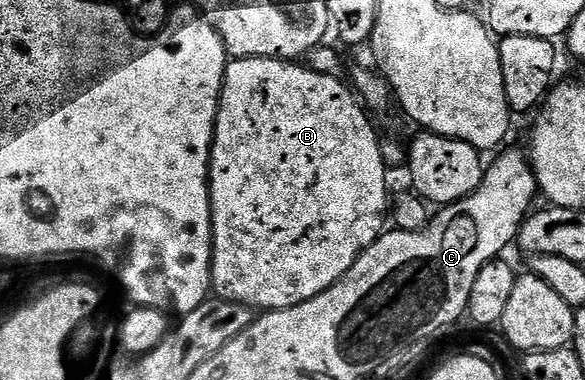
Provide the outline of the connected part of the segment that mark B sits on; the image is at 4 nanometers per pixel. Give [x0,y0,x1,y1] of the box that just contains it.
[210,57,388,311]

